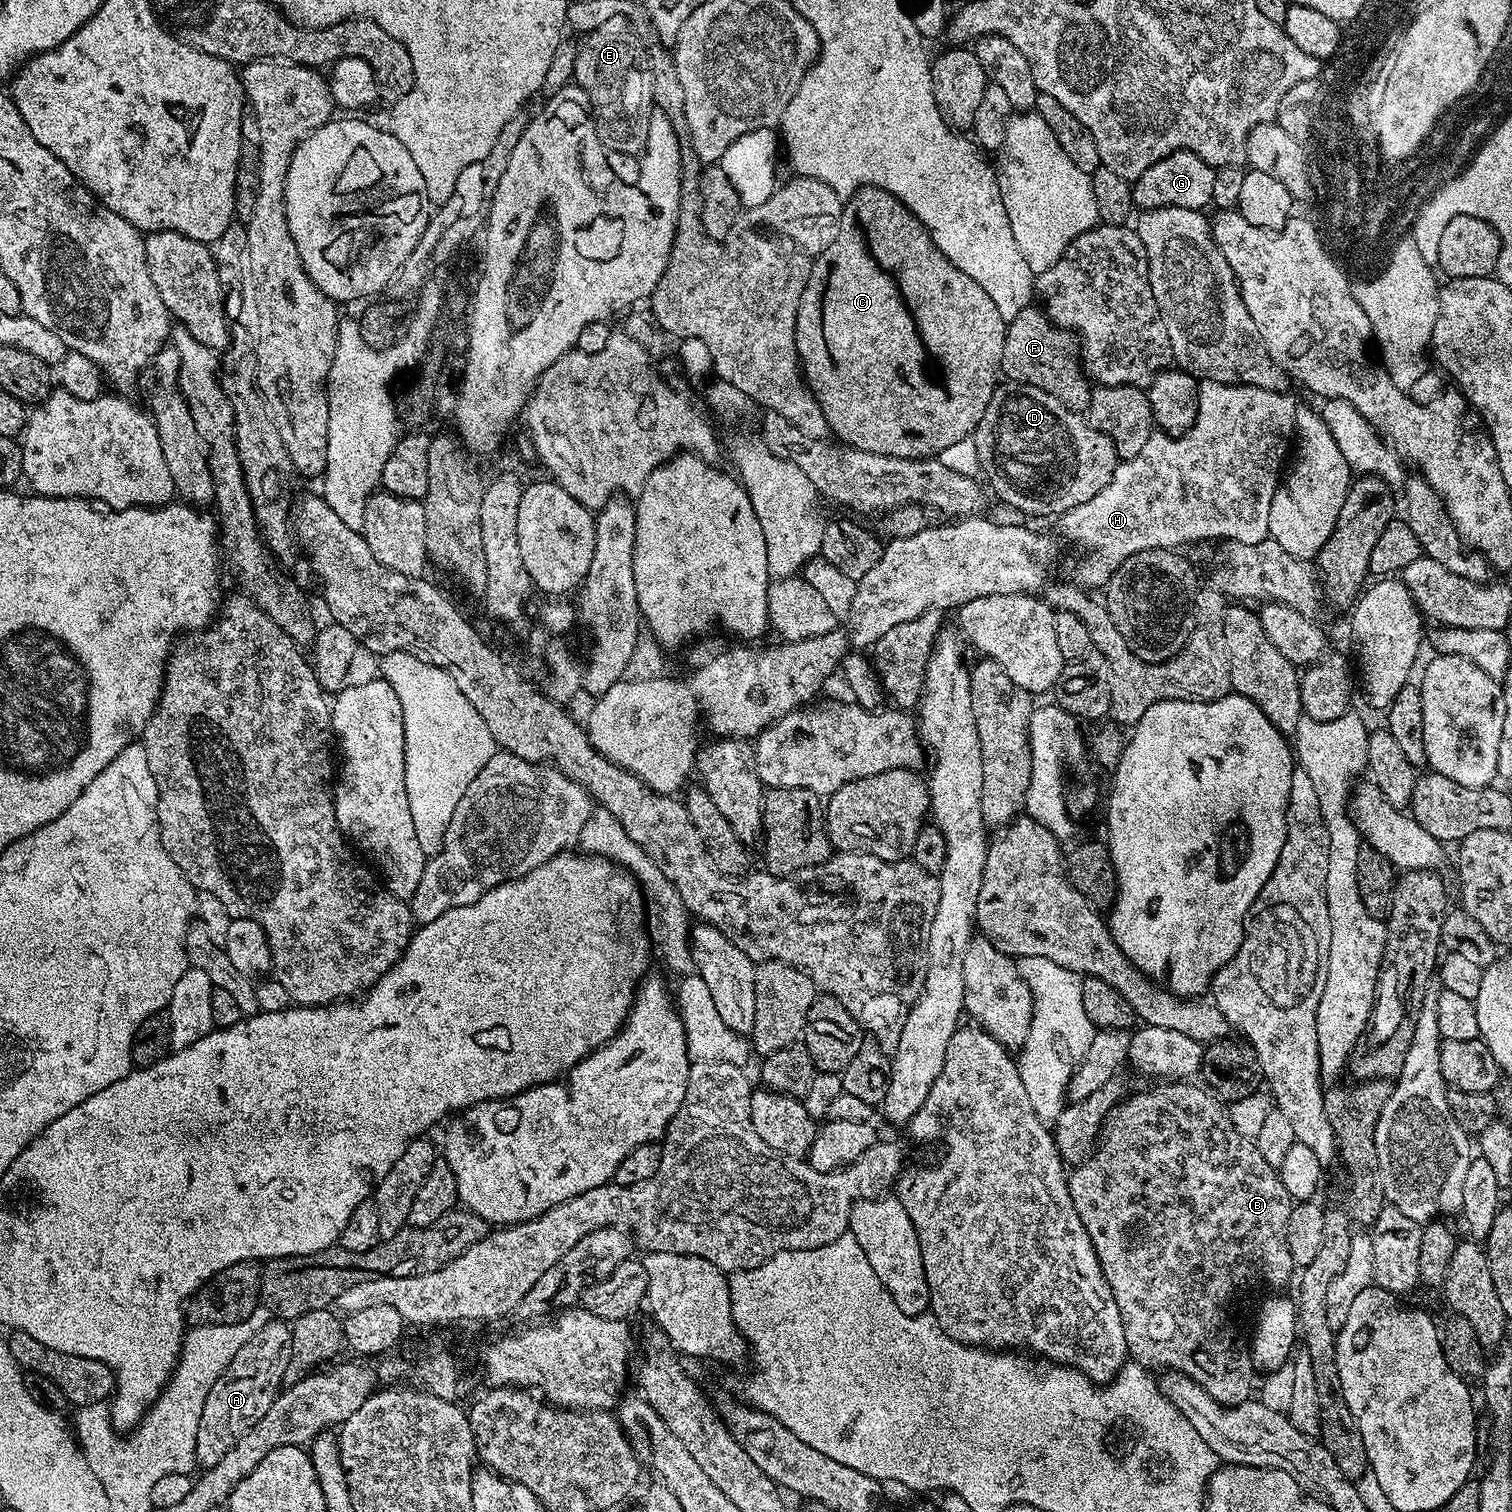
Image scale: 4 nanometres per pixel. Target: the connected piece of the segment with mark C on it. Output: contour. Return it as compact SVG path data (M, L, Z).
M844 211L840 219L840 225L838 226L838 234L834 234L834 242L830 242L830 246L826 246L826 250L815 253L812 260L812 269L806 278L806 290L802 290L802 302L798 302L796 353L800 359L800 370L804 374L805 382L808 383L808 389L814 394L818 406L822 406L822 414L826 416L829 433L841 445L849 448L857 448L870 454L886 454L894 458L926 460L930 456L928 443L936 444L939 440L944 439L948 439L950 442L958 441L960 424L954 422L954 405L950 402L950 398L946 394L944 387L937 383L934 376L934 381L932 381L932 376L928 373L929 361L926 359L924 344L920 341L920 335L916 329L914 318L908 312L908 308L905 306L898 286L893 282L891 274L886 270L882 270L882 266L878 266L878 262L874 262L874 258L870 254L868 243L864 237L864 231L862 231L860 223L856 220L855 211Z

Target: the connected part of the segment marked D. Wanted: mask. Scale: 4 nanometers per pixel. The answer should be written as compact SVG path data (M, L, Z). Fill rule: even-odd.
M1015 382L1001 383L990 398L990 406L986 406L986 414L982 414L982 422L978 422L974 433L974 441L976 440L976 460L980 463L980 468L984 471L984 476L988 479L987 487L996 491L996 496L1000 500L1005 500L1012 508L1017 508L1020 512L1029 512L1032 516L1052 516L1058 518L1063 512L1068 512L1074 506L1078 506L1082 502L1090 502L1090 498L1094 498L1094 494L1098 494L1098 490L1102 490L1102 486L1106 486L1106 482L1110 482L1110 478L1114 474L1118 457L1114 450L1114 442L1110 442L1110 438L1106 438L1106 434L1102 434L1097 428L1092 427L1087 419L1081 413L1070 410L1066 406L1062 406L1062 402L1058 402L1058 398L1054 398L1050 394L1046 394L1046 390L1038 390L1029 384L1018 384Z

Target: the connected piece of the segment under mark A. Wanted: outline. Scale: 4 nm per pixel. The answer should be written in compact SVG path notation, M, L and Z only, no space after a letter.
M272 1318L266 1326L262 1326L262 1330L258 1330L258 1334L254 1334L254 1338L250 1338L250 1342L246 1342L246 1346L242 1346L242 1350L238 1350L238 1354L234 1354L234 1358L230 1358L230 1366L226 1366L226 1370L222 1370L214 1386L210 1386L206 1394L206 1406L202 1406L202 1419L198 1422L196 1443L196 1463L201 1469L222 1462L222 1457L229 1452L230 1446L234 1446L234 1442L238 1442L238 1438L242 1438L242 1434L246 1434L246 1430L250 1430L250 1426L254 1426L254 1422L258 1422L258 1418L262 1418L262 1414L270 1410L274 1398L282 1391L282 1384L276 1379L279 1378L280 1371L288 1368L288 1358L291 1354L291 1327L281 1319Z

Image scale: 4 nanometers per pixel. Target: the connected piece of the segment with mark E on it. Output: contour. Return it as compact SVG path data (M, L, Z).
M619 16L610 18L602 26L592 29L579 41L576 50L576 61L574 62L574 83L577 88L582 89L588 95L588 107L594 113L596 121L596 133L600 144L609 153L625 152L628 156L639 157L643 153L648 141L650 130L650 118L653 109L640 108L640 103L651 101L652 86L650 83L650 72L646 67L646 60L640 57L640 44L632 33L633 25Z

